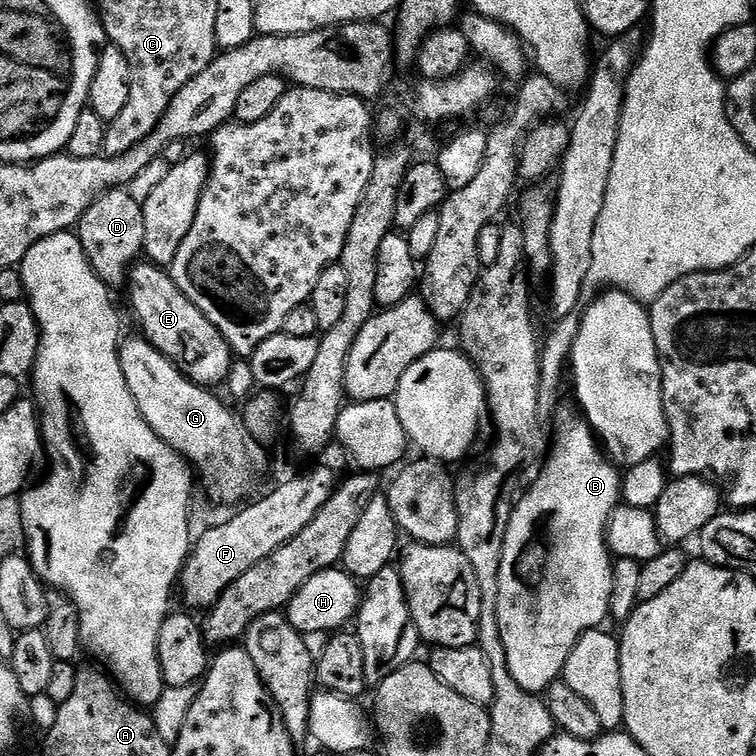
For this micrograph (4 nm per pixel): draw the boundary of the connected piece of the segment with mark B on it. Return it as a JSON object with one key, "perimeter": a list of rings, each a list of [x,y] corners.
{"perimeter":[[[583,419],[564,420],[560,424],[560,437],[556,440],[556,449],[551,449],[547,457],[548,465],[540,472],[536,485],[519,501],[515,501],[512,517],[506,530],[505,546],[502,550],[501,574],[498,582],[498,626],[501,628],[501,641],[506,650],[506,662],[511,676],[517,680],[520,687],[526,691],[542,694],[545,693],[553,680],[561,677],[566,666],[566,658],[570,650],[579,642],[586,632],[599,629],[605,619],[609,619],[608,607],[612,601],[612,581],[614,579],[614,556],[608,547],[608,521],[612,519],[622,500],[622,472],[619,467],[598,447],[597,437]]]}

